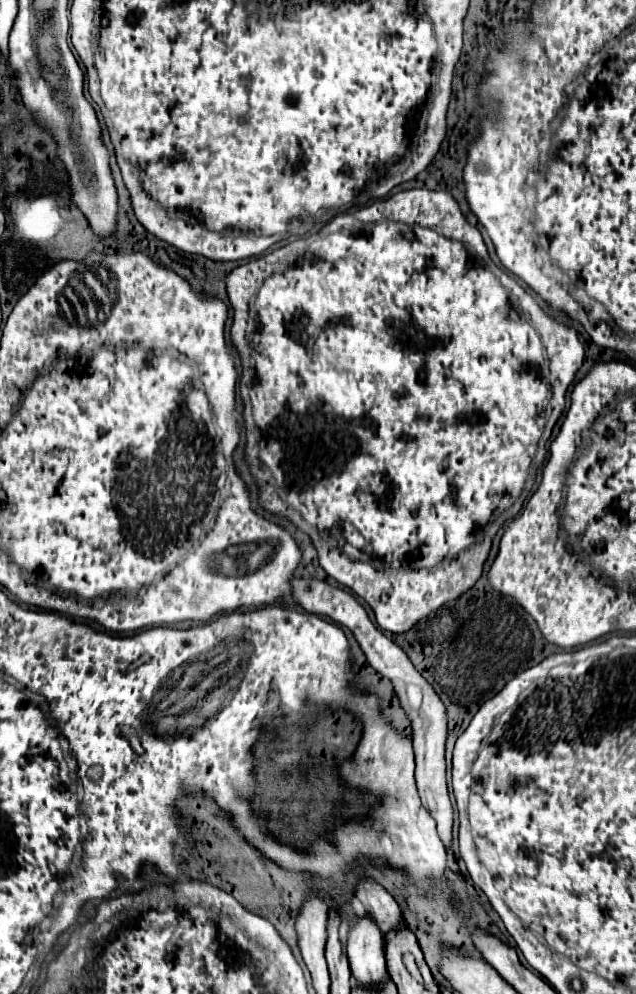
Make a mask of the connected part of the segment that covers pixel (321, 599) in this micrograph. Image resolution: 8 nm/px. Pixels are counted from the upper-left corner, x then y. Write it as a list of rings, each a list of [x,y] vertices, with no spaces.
[[[315,577],[311,579],[293,579],[293,595],[301,603],[301,607],[315,615],[327,615],[339,625],[345,625],[361,645],[367,663],[381,675],[389,677],[393,681],[395,693],[401,699],[403,709],[407,711],[411,725],[413,725],[413,749],[415,749],[415,779],[417,779],[417,791],[423,801],[423,807],[429,811],[429,815],[437,821],[437,833],[447,849],[453,847],[453,805],[449,799],[447,783],[445,783],[445,739],[447,739],[447,717],[445,707],[439,699],[439,695],[433,691],[433,687],[417,673],[417,669],[411,665],[407,655],[401,647],[397,647],[391,639],[387,639],[367,617],[367,611],[355,601],[355,597],[343,589],[331,587],[325,581],[319,581]]]

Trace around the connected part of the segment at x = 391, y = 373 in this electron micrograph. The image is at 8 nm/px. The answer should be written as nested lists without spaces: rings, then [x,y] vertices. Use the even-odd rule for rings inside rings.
[[[429,189],[401,191],[389,199],[375,201],[367,209],[339,215],[317,235],[297,239],[257,261],[235,267],[227,277],[227,293],[235,309],[231,342],[243,366],[241,382],[253,383],[257,373],[257,385],[255,391],[251,391],[253,418],[246,407],[242,418],[247,436],[247,461],[261,487],[263,507],[271,513],[287,515],[313,539],[325,573],[365,599],[381,629],[391,633],[409,631],[419,619],[475,585],[483,573],[491,539],[505,521],[521,511],[523,499],[527,499],[527,493],[535,483],[535,473],[545,460],[543,443],[547,443],[553,425],[563,413],[567,387],[583,363],[583,345],[577,331],[541,309],[513,277],[495,267],[479,229],[469,225],[449,193]],[[251,297],[255,297],[253,307],[257,313],[257,327],[247,331],[251,333],[250,343],[246,330]]]

